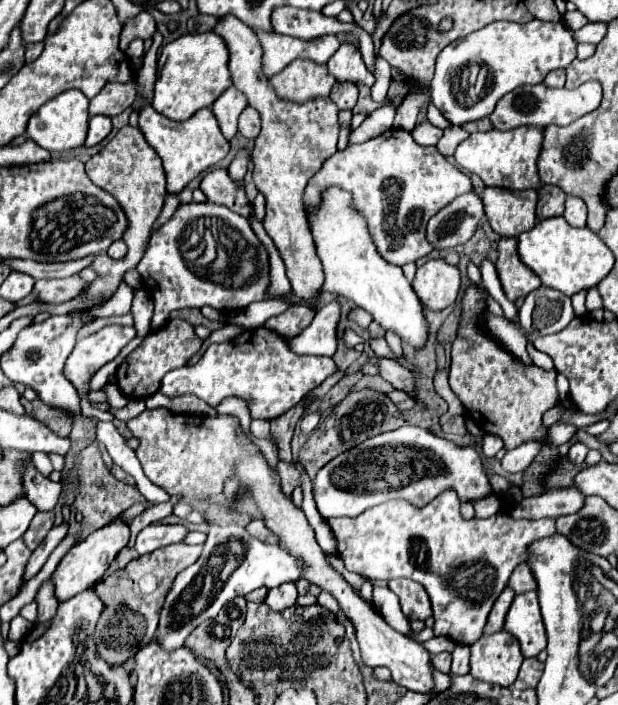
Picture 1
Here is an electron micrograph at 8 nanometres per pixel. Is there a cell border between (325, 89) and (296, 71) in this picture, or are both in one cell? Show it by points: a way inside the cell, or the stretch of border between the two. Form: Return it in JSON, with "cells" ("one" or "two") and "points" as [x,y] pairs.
{"cells":"one","points":[[308,84]]}

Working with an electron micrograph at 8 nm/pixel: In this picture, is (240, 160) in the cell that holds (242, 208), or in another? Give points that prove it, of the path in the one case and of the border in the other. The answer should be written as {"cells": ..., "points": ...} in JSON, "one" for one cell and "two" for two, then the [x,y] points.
{"cells":"two","points":[[228,169],[229,176],[235,182],[244,181]]}

